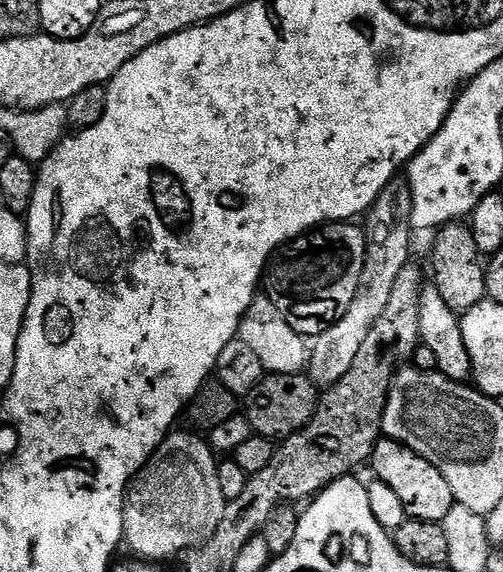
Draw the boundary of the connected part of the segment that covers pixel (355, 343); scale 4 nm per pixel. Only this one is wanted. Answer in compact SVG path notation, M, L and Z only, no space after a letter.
M395 178L379 194L369 212L365 213L366 265L364 274L360 274L360 286L356 286L356 298L352 298L352 306L348 306L344 318L328 326L319 336L313 337L309 345L308 375L319 389L330 388L336 382L340 382L344 374L348 374L364 338L368 338L372 326L376 326L380 314L384 314L384 309L388 307L388 298L392 298L392 285L396 282L396 277L400 275L400 270L404 270L406 264L411 263L411 208L409 183Z

